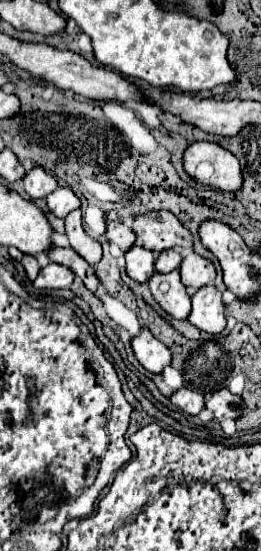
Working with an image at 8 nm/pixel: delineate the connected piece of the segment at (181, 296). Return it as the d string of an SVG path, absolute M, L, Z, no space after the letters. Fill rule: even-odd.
M171 271L167 275L153 273L149 279L149 289L161 309L173 319L185 319L185 315L191 311L191 301L187 289L179 281L179 271Z

